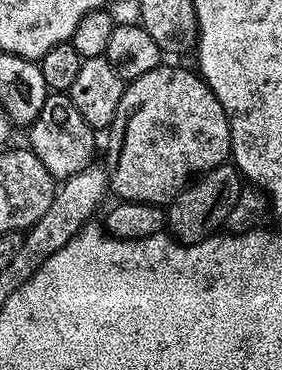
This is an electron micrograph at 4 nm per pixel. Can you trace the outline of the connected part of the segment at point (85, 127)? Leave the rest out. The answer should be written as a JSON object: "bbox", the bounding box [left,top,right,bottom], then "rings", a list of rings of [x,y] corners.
{"bbox":[29,93,96,181],"rings":[[[51,93],[48,94],[45,105],[41,105],[41,113],[36,117],[34,123],[30,124],[31,143],[29,149],[49,169],[51,176],[57,181],[64,181],[81,173],[83,169],[90,166],[95,155],[96,132],[77,113],[77,105],[73,105],[70,94]]]}

